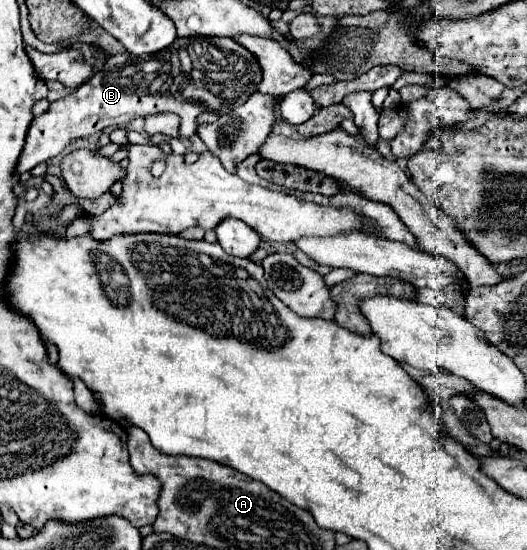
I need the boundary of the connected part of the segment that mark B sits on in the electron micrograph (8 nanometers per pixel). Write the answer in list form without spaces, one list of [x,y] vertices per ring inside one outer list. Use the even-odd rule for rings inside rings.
[[[129,53],[113,55],[105,61],[103,69],[99,73],[95,73],[87,83],[83,83],[73,95],[53,101],[45,115],[39,115],[31,121],[31,127],[27,131],[25,149],[17,163],[17,171],[21,171],[21,173],[31,171],[41,161],[47,161],[47,159],[59,155],[73,139],[89,137],[93,133],[103,131],[105,127],[117,127],[117,125],[129,123],[135,117],[147,117],[147,115],[157,115],[157,113],[175,113],[181,117],[179,135],[193,137],[197,131],[199,115],[189,115],[189,105],[197,105],[199,113],[207,111],[207,105],[203,101],[177,99],[169,93],[143,95],[143,93],[139,93],[139,87],[137,87],[137,71],[139,71],[139,57],[133,57]]]

